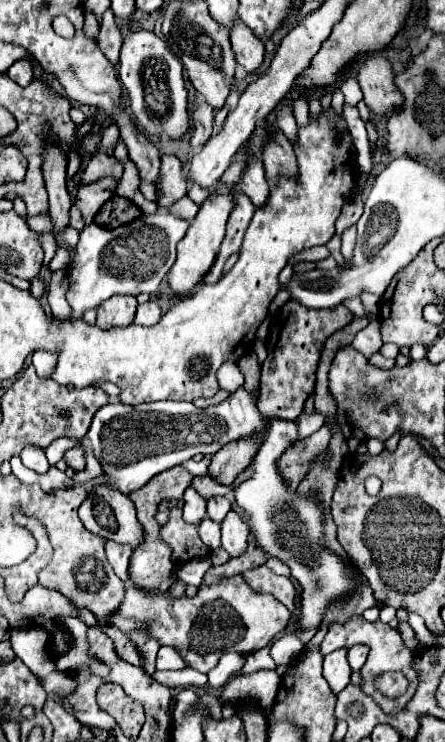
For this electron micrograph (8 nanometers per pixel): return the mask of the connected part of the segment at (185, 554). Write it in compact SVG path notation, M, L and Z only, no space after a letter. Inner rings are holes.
M174 507L170 511L170 519L160 529L160 535L172 547L174 565L182 565L184 561L194 559L194 557L210 555L210 549L198 537L198 527L196 525L188 525L182 519L182 511L178 507Z

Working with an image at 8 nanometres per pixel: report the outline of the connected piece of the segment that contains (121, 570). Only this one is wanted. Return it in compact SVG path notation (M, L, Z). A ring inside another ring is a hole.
M106 541L106 557L108 563L112 565L114 573L128 583L128 563L130 563L132 549L128 545L118 545L114 541Z

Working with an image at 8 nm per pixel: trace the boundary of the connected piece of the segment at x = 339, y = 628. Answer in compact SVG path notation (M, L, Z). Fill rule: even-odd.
M352 617L352 619L348 619L346 623L332 623L332 625L328 625L328 633L326 633L326 637L324 637L322 645L320 645L320 651L322 651L322 655L328 655L336 651L336 649L349 649L353 645L360 643L370 647L368 659L366 659L366 663L364 663L364 685L362 685L362 691L368 693L368 695L372 695L374 701L382 707L384 713L396 715L396 713L402 709L402 705L412 699L412 695L416 693L416 687L418 687L416 671L412 669L412 651L404 645L404 641L402 641L402 637L400 637L400 631L392 629L390 625L386 625L386 623L382 623L382 621L370 623L370 621L366 621L364 617ZM374 671L378 671L378 675L380 675L382 671L400 671L400 673L404 673L404 677L408 679L408 689L406 689L406 693L400 695L398 699L388 699L388 697L382 695L380 691L376 691L374 685L372 685L372 683L374 683Z

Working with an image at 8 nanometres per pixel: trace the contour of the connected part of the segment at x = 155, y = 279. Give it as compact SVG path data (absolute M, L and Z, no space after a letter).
M162 211L162 213L154 213L154 215L142 215L140 219L126 223L122 227L116 229L104 229L96 223L92 223L90 227L84 227L80 233L80 241L76 245L76 255L74 255L74 263L68 269L68 291L66 291L66 301L70 305L70 315L60 319L60 321L76 321L82 319L82 315L88 309L98 309L98 305L104 299L110 299L112 295L140 295L140 293L148 293L150 297L156 295L160 283L164 281L164 277L168 275L168 269L174 265L176 261L176 243L184 237L186 229L188 229L188 221Z

